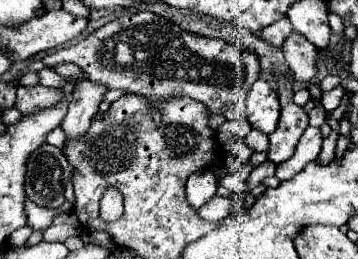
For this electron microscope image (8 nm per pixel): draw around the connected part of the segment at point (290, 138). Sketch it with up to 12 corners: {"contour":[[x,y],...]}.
{"contour":[[286,81],[278,95],[282,111],[270,135],[268,159],[294,155],[308,127],[308,113],[292,101]]}

